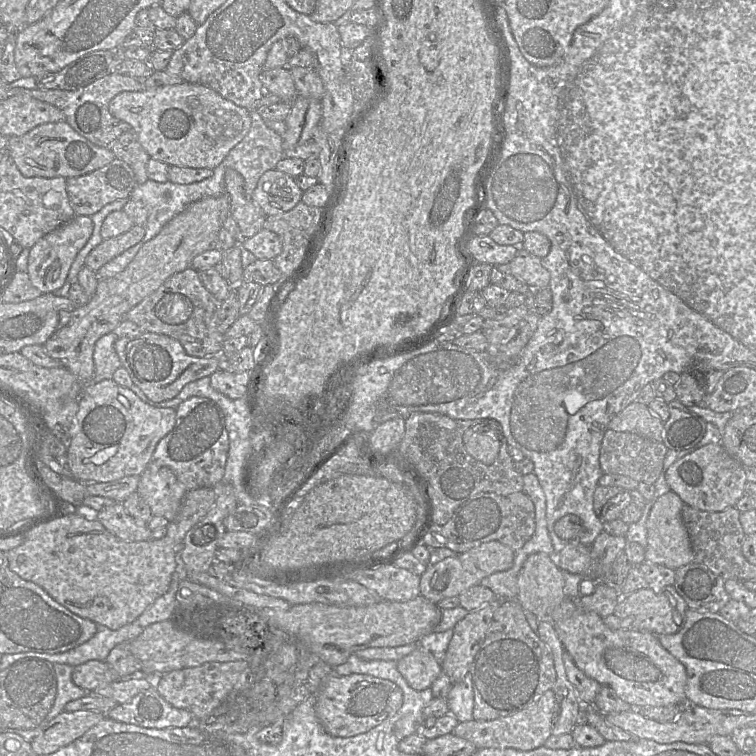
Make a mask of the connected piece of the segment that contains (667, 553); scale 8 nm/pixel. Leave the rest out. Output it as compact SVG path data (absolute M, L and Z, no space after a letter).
M672 490L655 501L647 521L645 562L663 565L674 570L694 562L694 552L682 518L683 506L684 502L680 496Z

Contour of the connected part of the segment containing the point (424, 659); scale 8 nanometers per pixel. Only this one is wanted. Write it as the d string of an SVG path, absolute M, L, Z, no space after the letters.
M421 646L398 660L397 669L408 685L417 691L431 687L442 673L441 659L436 659Z

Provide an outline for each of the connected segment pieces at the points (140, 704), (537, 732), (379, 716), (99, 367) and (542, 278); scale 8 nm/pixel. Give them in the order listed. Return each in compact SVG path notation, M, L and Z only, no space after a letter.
M154 687L138 693L130 701L116 705L107 718L144 728L182 728L194 723L193 715L168 703Z
M553 690L546 691L542 696L523 710L490 721L471 720L458 723L452 734L472 742L478 749L513 748L530 751L542 747L552 734L552 726L559 712L559 704Z
M333 669L331 671L331 675L328 676L328 678L323 683L320 690L315 696L315 712L324 730L328 734L334 737L342 737L342 738L352 737L352 736L356 736L358 734L363 734L363 733L370 731L372 728L382 723L388 717L396 714L396 712L401 708L402 704L403 704L403 692L400 689L400 687L397 686L395 683L386 679L377 678L377 677L370 676L370 675L362 675L362 674L350 674L349 676L338 676L338 675L333 674Z
M114 332L102 336L95 344L93 360L95 371L92 383L112 379L115 371L121 367L114 344L119 338Z
M518 247L517 255L512 261L496 266L501 272L521 279L529 288L538 290L549 286L550 273L538 258Z

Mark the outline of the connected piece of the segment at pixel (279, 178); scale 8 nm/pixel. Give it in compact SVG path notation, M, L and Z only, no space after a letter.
M275 168L262 174L252 198L267 216L272 216L294 208L301 201L303 192L294 177Z

